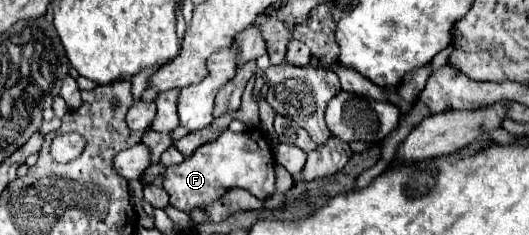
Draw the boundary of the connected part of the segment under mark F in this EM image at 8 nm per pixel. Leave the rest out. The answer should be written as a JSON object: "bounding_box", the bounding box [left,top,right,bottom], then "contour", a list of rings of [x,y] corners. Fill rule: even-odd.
{"bounding_box":[164,128,276,212],"contour":[[[256,128],[240,134],[226,130],[214,142],[200,146],[182,164],[168,166],[164,170],[164,190],[170,196],[170,204],[184,212],[218,200],[230,188],[244,188],[252,192],[258,200],[266,200],[276,192],[274,156],[270,144]]]}

